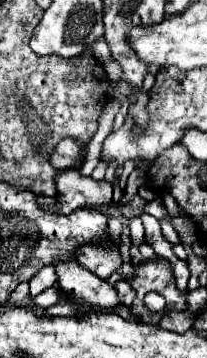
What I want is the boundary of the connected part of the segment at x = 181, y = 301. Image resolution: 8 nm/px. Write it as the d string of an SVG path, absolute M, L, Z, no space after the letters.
M161 257L155 259L155 261L145 261L143 265L135 267L135 277L129 279L129 283L137 291L135 301L131 305L131 313L137 315L137 317L141 317L143 323L155 325L155 321L145 319L143 297L149 291L157 291L159 295L163 295L169 309L177 309L177 311L185 311L187 309L187 295L177 289L173 269L171 269L169 261L165 261Z

